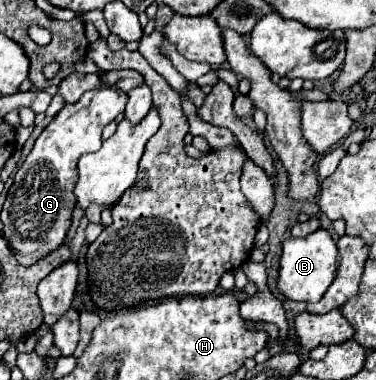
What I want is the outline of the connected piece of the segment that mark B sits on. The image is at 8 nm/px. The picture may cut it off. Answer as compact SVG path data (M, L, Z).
M318 228L314 234L306 238L288 238L282 244L282 258L280 258L280 278L278 288L280 292L298 302L316 302L332 284L338 270L338 248L332 236Z

